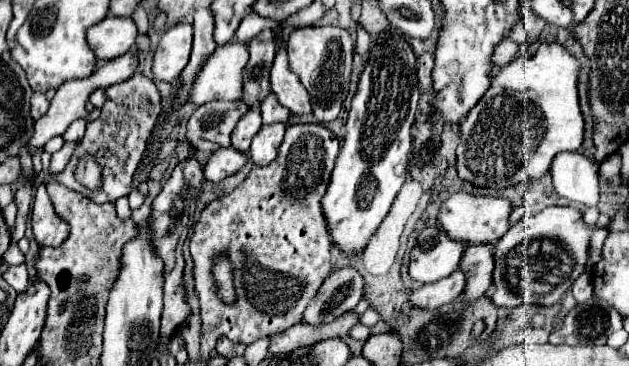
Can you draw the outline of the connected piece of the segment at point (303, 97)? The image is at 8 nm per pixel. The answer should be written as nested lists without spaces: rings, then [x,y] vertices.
[[[282,47],[278,49],[274,65],[270,69],[270,87],[272,87],[272,93],[278,97],[278,101],[284,107],[288,107],[292,113],[308,115],[312,111],[308,91],[304,91],[304,87],[300,85],[298,75],[290,71],[288,55]]]

